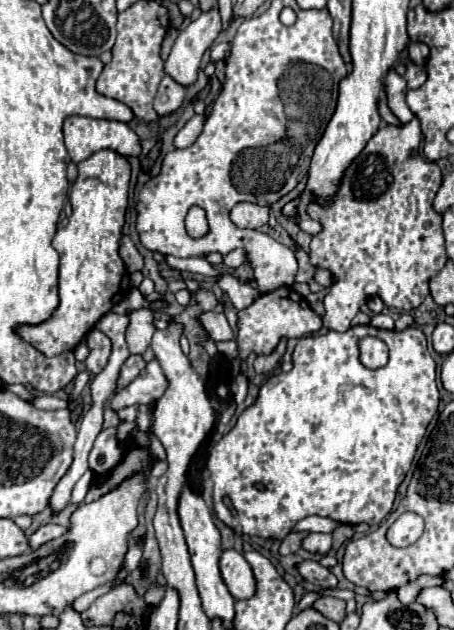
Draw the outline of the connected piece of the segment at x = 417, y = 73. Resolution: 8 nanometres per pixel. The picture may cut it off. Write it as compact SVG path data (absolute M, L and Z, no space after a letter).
M407 49L401 51L397 65L399 65L399 63L405 65L405 81L407 81L407 87L409 87L409 89L419 89L419 87L427 81L427 71L425 71L425 67L413 63L413 61L409 59L409 51L407 51Z

